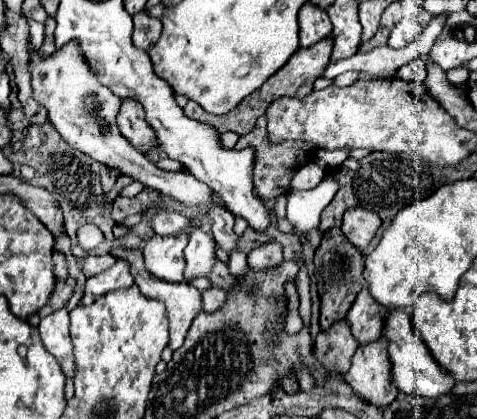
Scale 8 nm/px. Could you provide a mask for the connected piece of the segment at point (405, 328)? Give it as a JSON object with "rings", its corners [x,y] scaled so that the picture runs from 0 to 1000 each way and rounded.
{"rings":[[[813,740],[805,754],[805,788],[801,802],[813,811],[813,850],[822,864],[822,916],[847,940],[864,945],[893,945],[893,950],[918,950],[927,940],[939,940],[952,921],[952,902],[935,893],[897,831],[881,816],[881,807],[868,797],[864,764],[847,740]]]}

